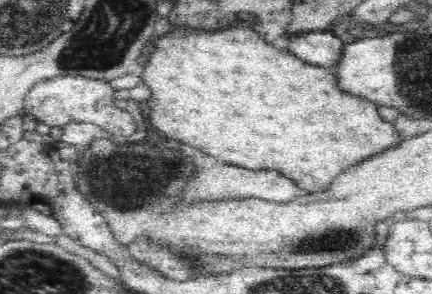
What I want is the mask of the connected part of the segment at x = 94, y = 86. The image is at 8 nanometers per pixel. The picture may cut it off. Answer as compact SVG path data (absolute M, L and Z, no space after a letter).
M83 75L58 76L37 83L26 97L26 108L40 124L62 128L71 122L83 122L102 133L125 140L136 133L136 121L128 110L117 108L112 99L118 90L108 79L92 79Z

